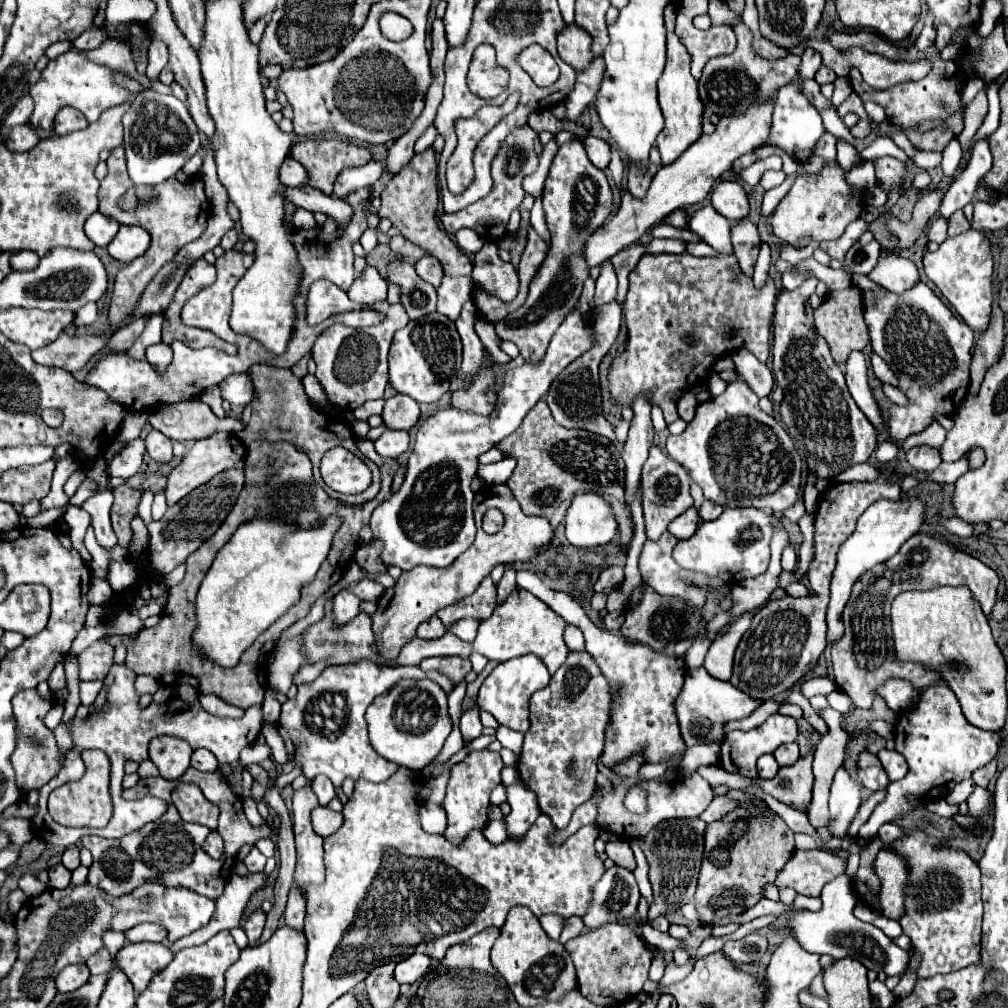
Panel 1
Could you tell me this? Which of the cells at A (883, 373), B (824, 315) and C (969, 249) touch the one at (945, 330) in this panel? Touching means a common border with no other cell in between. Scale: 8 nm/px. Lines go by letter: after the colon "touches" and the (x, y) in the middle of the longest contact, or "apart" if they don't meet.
A: touches (887, 365)
B: touches (866, 326)
C: touches (961, 318)

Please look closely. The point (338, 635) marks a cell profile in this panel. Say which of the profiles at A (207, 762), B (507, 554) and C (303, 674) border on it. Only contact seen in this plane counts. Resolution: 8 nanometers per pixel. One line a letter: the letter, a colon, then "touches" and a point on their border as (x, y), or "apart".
A: apart
B: touches (374, 639)
C: touches (318, 661)

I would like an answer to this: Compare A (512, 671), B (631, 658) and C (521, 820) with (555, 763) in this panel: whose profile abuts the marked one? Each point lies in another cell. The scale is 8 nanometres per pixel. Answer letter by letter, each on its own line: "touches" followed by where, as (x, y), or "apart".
A: touches (529, 702)
B: touches (610, 698)
C: touches (532, 792)

